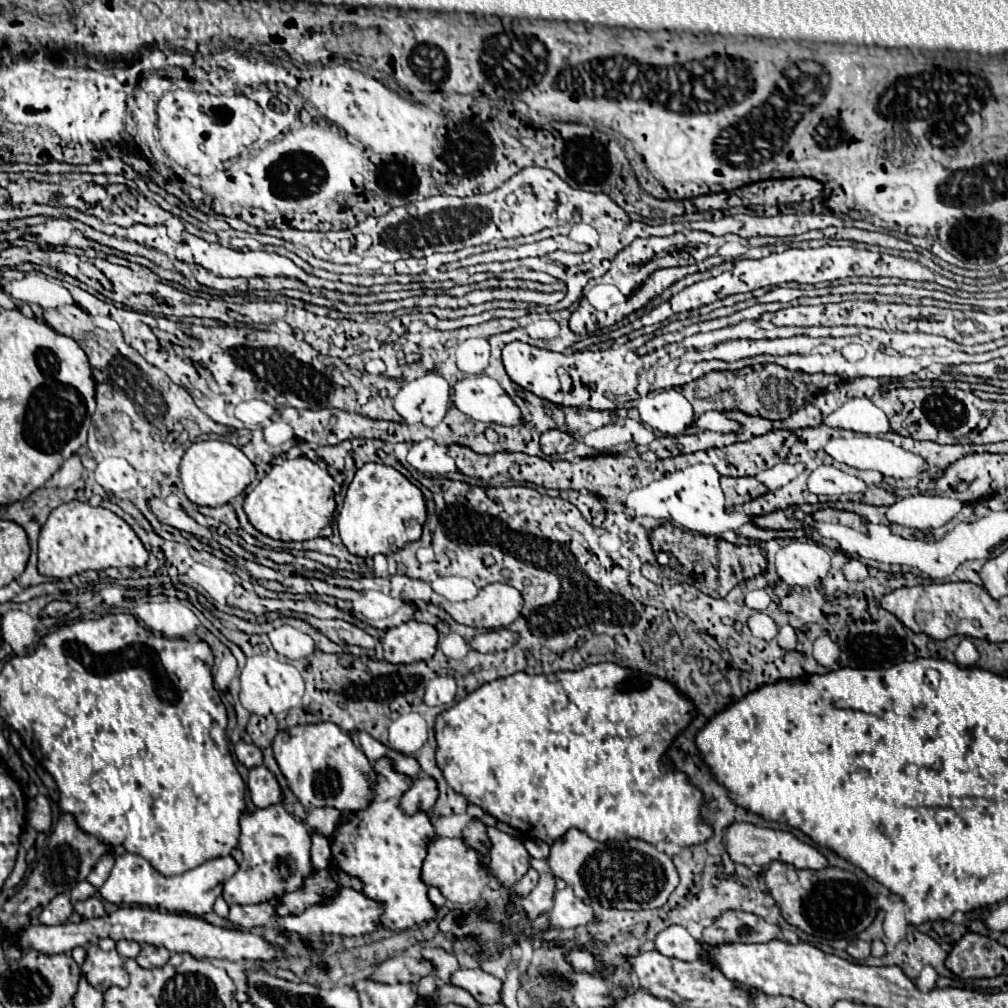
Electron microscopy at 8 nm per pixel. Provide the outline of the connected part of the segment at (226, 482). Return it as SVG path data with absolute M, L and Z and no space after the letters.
M199 441L193 443L181 459L181 481L185 495L195 505L219 507L229 503L233 497L243 493L255 479L255 465L243 455L239 447L233 447L227 441Z

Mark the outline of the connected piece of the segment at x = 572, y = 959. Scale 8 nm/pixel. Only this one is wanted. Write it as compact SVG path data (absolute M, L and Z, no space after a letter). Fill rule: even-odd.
M579 947L571 949L567 953L567 961L579 971L589 971L589 973L595 971L595 955L587 949L579 949Z

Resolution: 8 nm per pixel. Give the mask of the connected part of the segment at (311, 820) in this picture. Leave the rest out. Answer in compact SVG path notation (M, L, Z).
M319 807L319 809L311 809L307 813L307 819L305 821L315 831L319 831L323 835L331 835L335 831L335 827L339 825L341 817L343 817L343 813L339 809L335 809L335 807Z

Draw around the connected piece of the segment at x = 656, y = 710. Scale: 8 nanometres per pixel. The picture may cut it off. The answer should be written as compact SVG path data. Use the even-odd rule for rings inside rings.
M615 663L587 665L585 669L579 669L573 673L571 671L561 671L561 673L553 673L553 675L515 673L505 679L497 679L497 681L481 685L479 689L471 691L467 697L457 701L453 707L449 707L437 715L437 719L435 719L435 741L437 741L435 759L437 759L437 767L443 771L443 777L455 789L455 793L461 793L467 801L479 805L485 813L511 825L523 837L541 839L547 845L551 845L555 839L565 835L567 829L575 827L575 829L587 833L591 839L601 841L601 843L609 841L609 839L617 839L617 841L641 839L651 845L655 845L659 841L671 841L681 847L687 847L687 845L703 843L705 839L711 837L711 827L701 821L701 811L699 811L703 805L703 793L697 787L693 787L683 773L675 771L671 767L671 763L667 759L663 759L663 753L665 753L667 745L671 743L671 739L677 737L679 731L683 731L693 717L695 717L695 705L687 697L683 697L675 689L673 683L653 677L653 675L647 675L647 673L619 667Z

